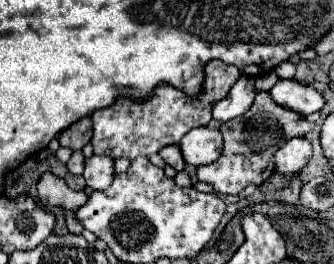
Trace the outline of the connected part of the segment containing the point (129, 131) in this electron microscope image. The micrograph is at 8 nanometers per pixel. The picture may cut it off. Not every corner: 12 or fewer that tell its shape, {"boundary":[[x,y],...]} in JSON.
{"boundary":[[209,61],[199,99],[159,85],[91,115],[95,155],[149,157],[211,121],[241,73]]}

